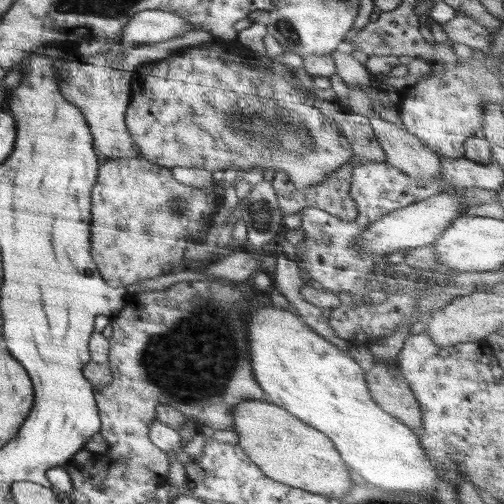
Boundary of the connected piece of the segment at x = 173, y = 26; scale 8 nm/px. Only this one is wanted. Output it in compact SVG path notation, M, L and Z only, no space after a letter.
M144 10L134 15L124 26L122 50L142 43L160 43L196 30L182 15L164 10Z

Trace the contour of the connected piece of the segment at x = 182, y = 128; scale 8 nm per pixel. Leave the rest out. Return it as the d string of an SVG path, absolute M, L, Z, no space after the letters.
M215 38L214 41L202 46L194 46L194 48L180 49L174 56L158 60L158 62L148 62L140 64L138 68L132 71L129 82L131 88L130 101L126 110L125 125L127 126L130 136L134 139L136 145L140 149L140 156L148 159L151 163L166 167L174 168L177 166L203 168L214 172L217 170L226 170L228 168L240 169L242 171L252 170L253 168L268 168L275 171L282 170L289 175L289 179L293 182L296 188L303 189L312 185L324 182L329 175L335 170L338 170L343 164L346 164L352 158L351 143L347 138L344 138L342 130L339 126L332 123L332 118L323 116L317 107L308 100L310 93L297 87L288 79L279 77L278 75L265 75L261 73L255 62L244 53L238 51L241 44L237 39L232 41L223 41Z

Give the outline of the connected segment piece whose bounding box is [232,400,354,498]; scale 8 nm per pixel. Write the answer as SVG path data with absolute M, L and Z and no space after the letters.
M261 400L239 402L232 413L237 444L266 477L313 494L344 498L354 483L349 467L324 433L302 422L287 410Z

